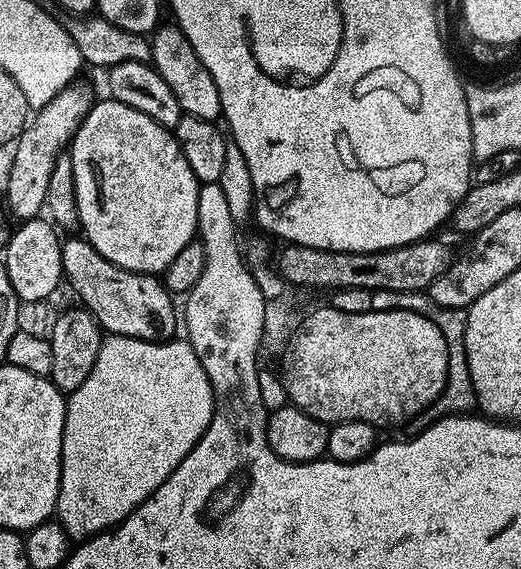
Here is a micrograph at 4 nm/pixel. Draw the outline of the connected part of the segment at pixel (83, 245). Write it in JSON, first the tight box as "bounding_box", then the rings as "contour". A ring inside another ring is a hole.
{"bounding_box":[62,238,178,342],"contour":[[[68,238],[63,241],[62,247],[64,250],[64,253],[62,254],[62,262],[64,263],[64,276],[66,277],[67,283],[68,280],[70,283],[72,283],[72,288],[74,291],[77,292],[78,295],[80,295],[80,300],[85,309],[87,311],[91,312],[93,316],[96,317],[96,323],[100,325],[101,329],[105,333],[111,334],[113,336],[133,336],[135,340],[150,340],[153,342],[167,342],[173,337],[177,335],[176,332],[176,324],[178,328],[178,308],[176,305],[176,308],[172,303],[174,303],[173,297],[166,291],[164,288],[163,283],[159,279],[156,280],[154,277],[155,275],[152,274],[145,274],[143,271],[140,270],[133,270],[130,268],[119,268],[117,264],[112,263],[112,261],[107,260],[104,256],[99,256],[99,254],[96,253],[95,247],[93,245],[89,244],[87,239],[79,238],[80,240],[72,240],[76,238]]]}

